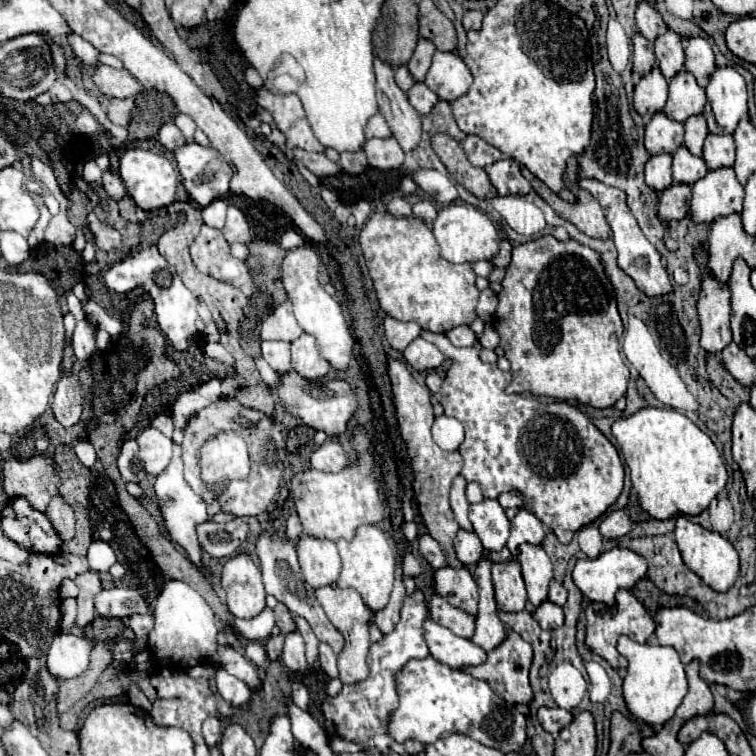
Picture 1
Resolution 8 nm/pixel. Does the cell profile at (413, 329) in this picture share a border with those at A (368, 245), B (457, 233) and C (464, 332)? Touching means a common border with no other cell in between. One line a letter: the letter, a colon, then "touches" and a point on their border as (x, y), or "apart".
A: touches (406, 321)
B: apart
C: apart

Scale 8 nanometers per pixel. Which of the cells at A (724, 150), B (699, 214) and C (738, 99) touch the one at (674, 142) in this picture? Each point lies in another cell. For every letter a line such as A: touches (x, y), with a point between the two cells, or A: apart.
A: apart
B: apart
C: apart

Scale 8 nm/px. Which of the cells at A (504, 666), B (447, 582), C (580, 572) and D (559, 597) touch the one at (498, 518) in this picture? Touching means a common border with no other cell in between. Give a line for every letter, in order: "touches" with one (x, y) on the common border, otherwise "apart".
A: apart
B: apart
C: apart
D: apart

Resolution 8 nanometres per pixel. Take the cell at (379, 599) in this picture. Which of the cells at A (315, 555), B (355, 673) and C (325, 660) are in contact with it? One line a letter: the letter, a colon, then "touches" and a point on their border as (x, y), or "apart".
A: touches (340, 562)
B: touches (358, 594)
C: apart

